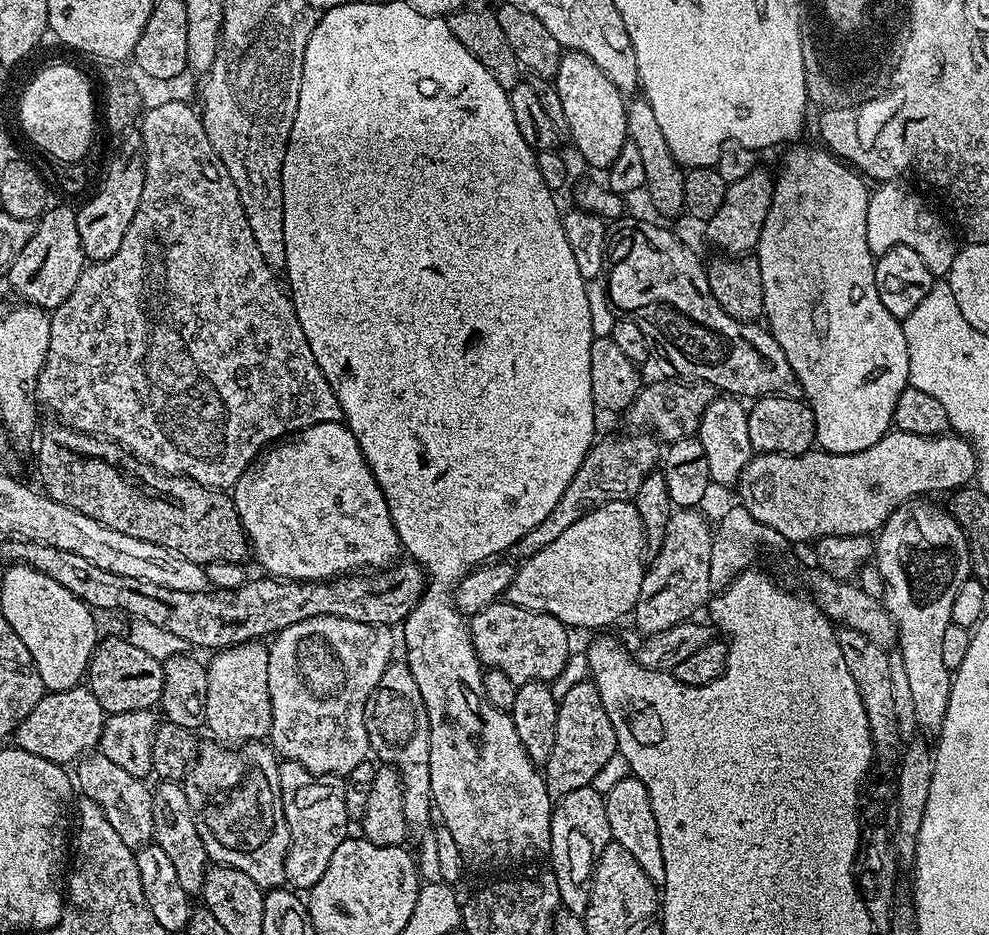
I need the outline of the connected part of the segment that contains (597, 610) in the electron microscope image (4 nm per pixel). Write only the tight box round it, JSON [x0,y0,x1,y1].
[506,500,646,630]

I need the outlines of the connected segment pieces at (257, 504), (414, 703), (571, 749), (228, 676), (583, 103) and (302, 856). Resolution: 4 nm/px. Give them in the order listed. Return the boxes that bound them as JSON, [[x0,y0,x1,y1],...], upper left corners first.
[[230,420,402,580],[364,662,434,829],[542,678,617,798],[204,640,272,746],[554,51,629,170],[280,762,350,890]]

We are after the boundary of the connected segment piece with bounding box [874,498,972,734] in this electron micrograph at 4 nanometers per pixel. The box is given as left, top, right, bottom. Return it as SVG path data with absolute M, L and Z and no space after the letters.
M931 499L908 500L899 504L888 515L888 521L880 527L874 540L874 563L885 583L884 605L896 623L898 653L910 684L917 729L921 733L924 731L936 734L946 718L946 706L950 702L952 689L950 669L942 663L942 637L946 634L946 626L952 623L954 597L958 595L958 586L962 586L962 582L972 576L972 555L968 549L968 535L952 517L951 511L939 512L928 500Z

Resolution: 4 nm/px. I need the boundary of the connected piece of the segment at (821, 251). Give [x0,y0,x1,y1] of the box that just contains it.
[754,146,909,456]

